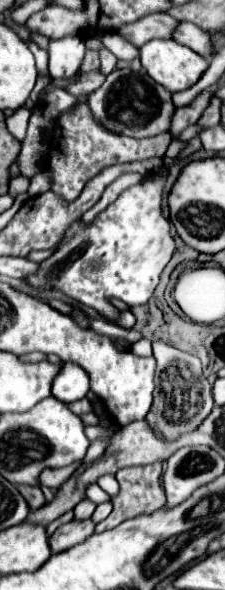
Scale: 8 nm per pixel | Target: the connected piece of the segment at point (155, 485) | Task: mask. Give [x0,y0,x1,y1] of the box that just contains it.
[95,464,165,532]

